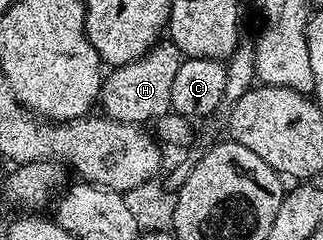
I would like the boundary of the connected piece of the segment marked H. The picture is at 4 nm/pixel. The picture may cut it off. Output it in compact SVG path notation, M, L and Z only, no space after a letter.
M159 40L137 60L114 67L104 77L103 89L99 91L99 102L107 109L104 110L106 117L118 122L151 124L156 118L172 113L173 80L177 76L177 68L181 68L184 61L183 55L170 40Z

